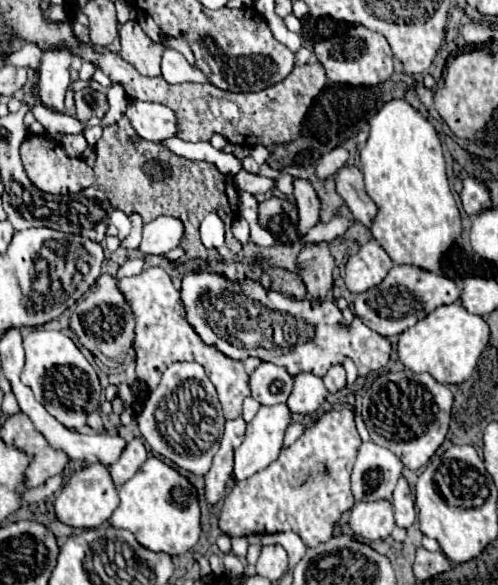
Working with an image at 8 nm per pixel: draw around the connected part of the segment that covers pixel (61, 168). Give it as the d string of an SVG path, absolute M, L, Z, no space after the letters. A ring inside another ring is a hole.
M32 134L32 136L28 136L22 142L22 146L20 146L20 156L22 156L22 164L24 164L24 170L26 170L28 178L42 192L72 194L72 192L86 190L86 188L90 188L94 184L94 172L92 172L92 168L82 158L70 158L58 142L50 140L44 134L36 134L36 136Z

